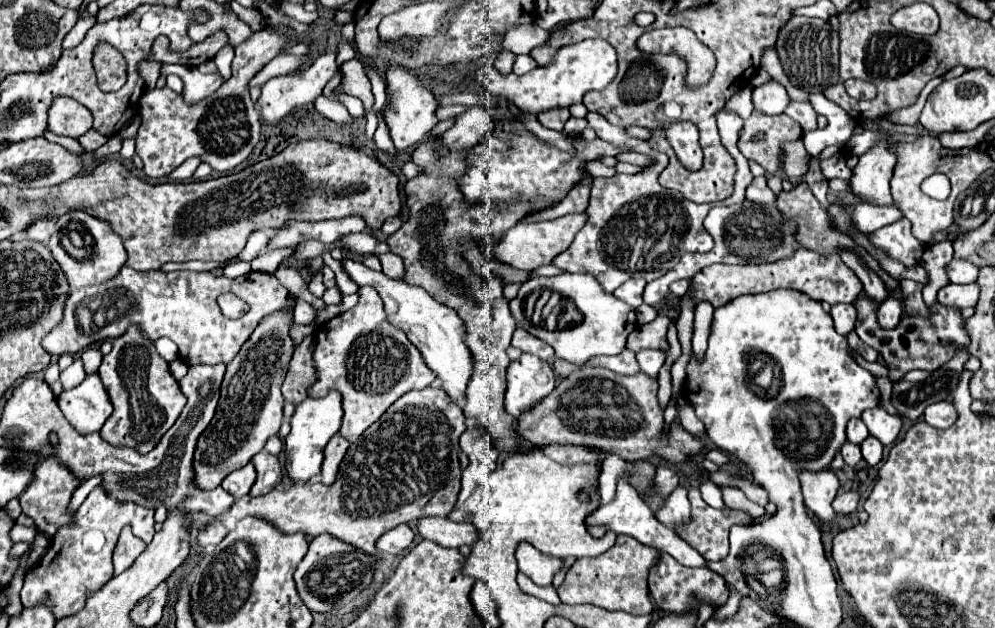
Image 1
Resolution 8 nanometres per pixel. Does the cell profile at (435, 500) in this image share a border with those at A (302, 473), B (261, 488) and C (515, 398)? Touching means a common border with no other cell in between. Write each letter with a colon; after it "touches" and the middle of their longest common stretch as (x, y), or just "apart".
A: touches (304, 482)
B: touches (262, 495)
C: apart

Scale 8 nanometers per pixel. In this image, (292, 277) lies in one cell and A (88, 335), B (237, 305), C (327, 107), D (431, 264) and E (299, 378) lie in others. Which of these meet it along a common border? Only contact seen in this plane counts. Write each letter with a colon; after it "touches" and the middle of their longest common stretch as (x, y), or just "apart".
A: touches (281, 283)
B: apart
C: apart
D: apart
E: apart

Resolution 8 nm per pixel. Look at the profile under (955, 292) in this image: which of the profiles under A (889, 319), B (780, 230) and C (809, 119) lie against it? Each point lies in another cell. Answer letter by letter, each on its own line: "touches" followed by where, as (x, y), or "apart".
A: apart
B: apart
C: apart

